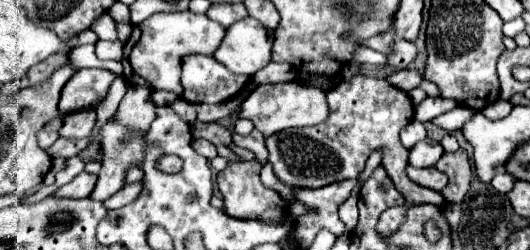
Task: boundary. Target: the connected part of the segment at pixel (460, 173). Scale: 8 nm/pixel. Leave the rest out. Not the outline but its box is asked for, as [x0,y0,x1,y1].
[436,148,472,202]

